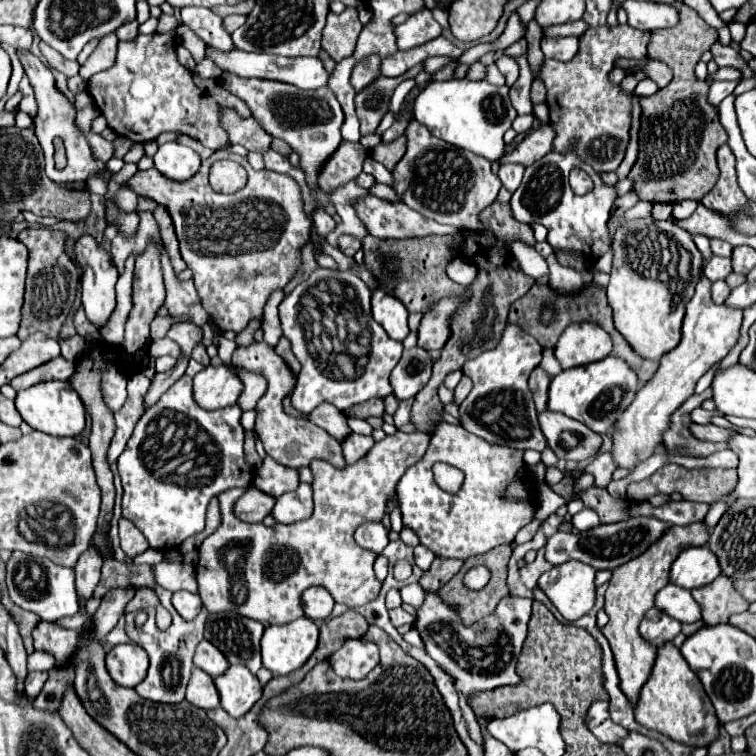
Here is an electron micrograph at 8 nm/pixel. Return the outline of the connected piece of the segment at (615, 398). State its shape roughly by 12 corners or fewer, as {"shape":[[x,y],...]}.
{"shape":[[624,360],[556,374],[548,410],[608,434],[640,382]]}

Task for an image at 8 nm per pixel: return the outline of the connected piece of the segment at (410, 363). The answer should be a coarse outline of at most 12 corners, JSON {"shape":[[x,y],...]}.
{"shape":[[422,348],[404,350],[390,374],[398,400],[414,398],[430,380]]}

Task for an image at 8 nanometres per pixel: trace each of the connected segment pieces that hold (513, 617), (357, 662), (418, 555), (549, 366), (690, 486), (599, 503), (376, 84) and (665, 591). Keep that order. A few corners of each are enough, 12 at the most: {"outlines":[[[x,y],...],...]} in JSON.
{"outlines":[[[426,592],[414,628],[466,702],[520,682],[530,598],[466,626]],[[346,640],[328,658],[340,678],[362,680],[378,664],[378,646]],[[426,546],[414,548],[418,568],[428,570],[434,554]],[[552,350],[542,352],[540,368],[550,376],[560,372]],[[676,464],[628,484],[630,500],[680,492],[720,502],[736,488],[736,470],[686,470]],[[590,487],[581,494],[586,508],[598,512],[600,522],[626,520],[626,500]],[[424,64],[400,78],[378,76],[356,94],[360,134],[372,134],[390,110],[394,88],[416,78]],[[664,586],[656,608],[678,622],[700,620],[700,606],[688,590]]]}

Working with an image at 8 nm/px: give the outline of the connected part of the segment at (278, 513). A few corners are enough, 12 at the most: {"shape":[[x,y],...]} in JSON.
{"shape":[[312,488],[276,500],[272,516],[280,524],[294,524],[312,516]]}

